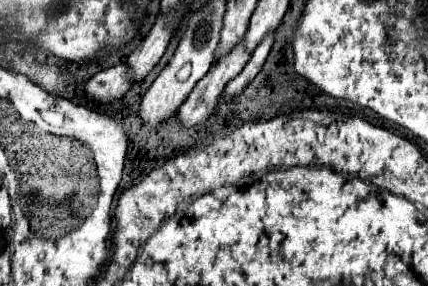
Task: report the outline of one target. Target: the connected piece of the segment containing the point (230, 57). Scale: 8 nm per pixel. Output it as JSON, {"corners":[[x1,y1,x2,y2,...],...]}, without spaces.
{"corners":[[239,41,229,53,225,53,211,65,209,73,201,77,201,81,197,81,195,89,179,109,179,119,185,127,193,127,213,113,217,97,225,89,227,81,231,81,243,69,249,57,251,55,245,49,245,41]]}

